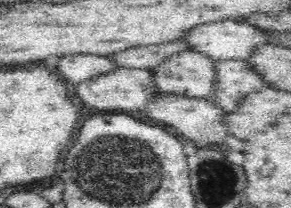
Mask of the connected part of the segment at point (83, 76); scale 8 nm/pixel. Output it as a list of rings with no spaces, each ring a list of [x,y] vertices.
[[[69,54],[59,57],[56,72],[72,84],[80,84],[92,80],[99,74],[104,74],[115,69],[111,55],[98,56],[94,54]]]

